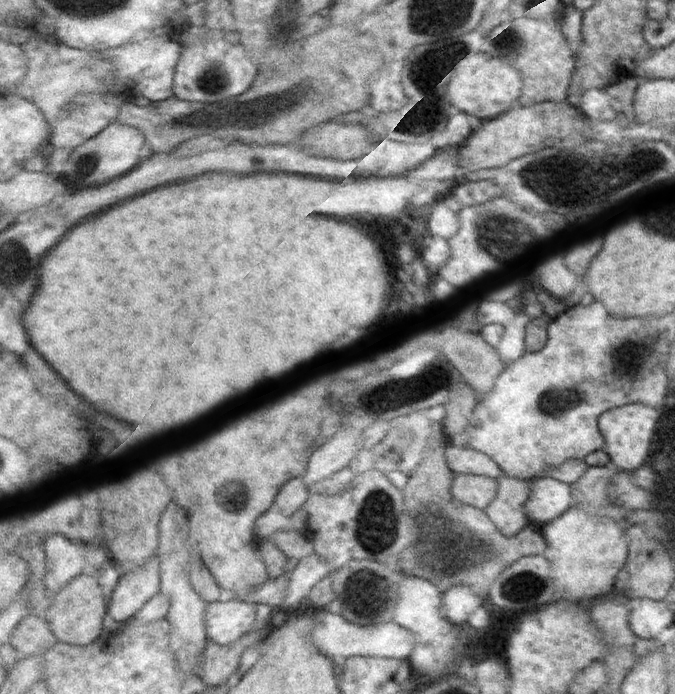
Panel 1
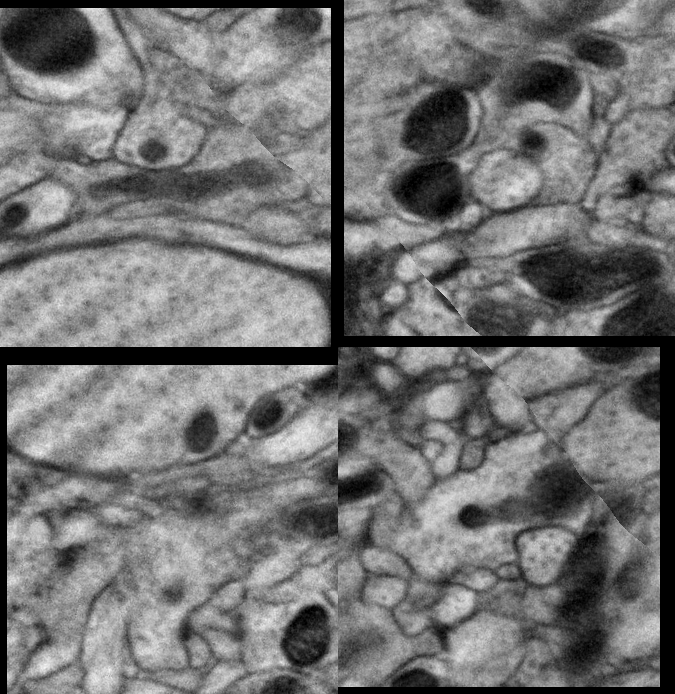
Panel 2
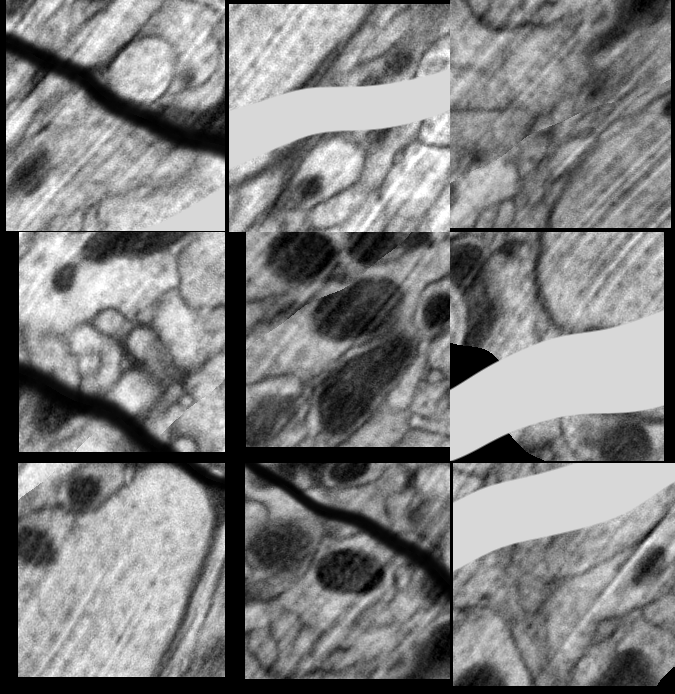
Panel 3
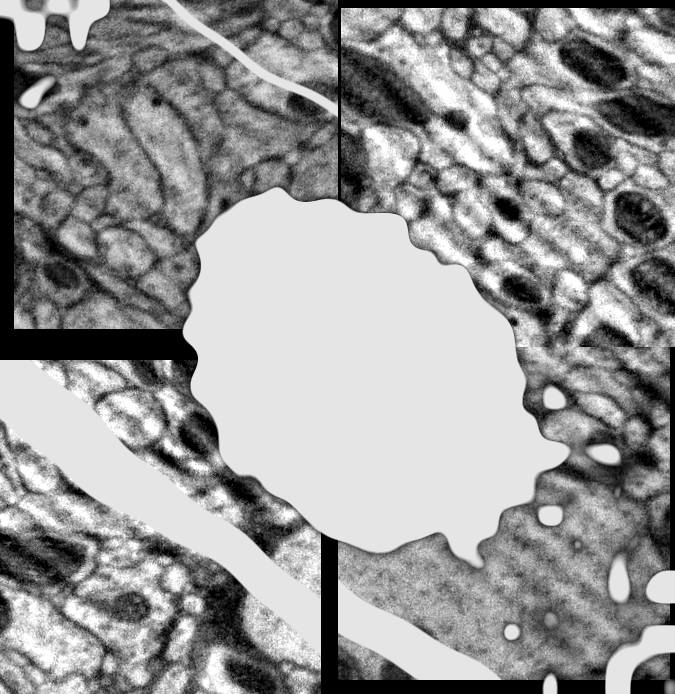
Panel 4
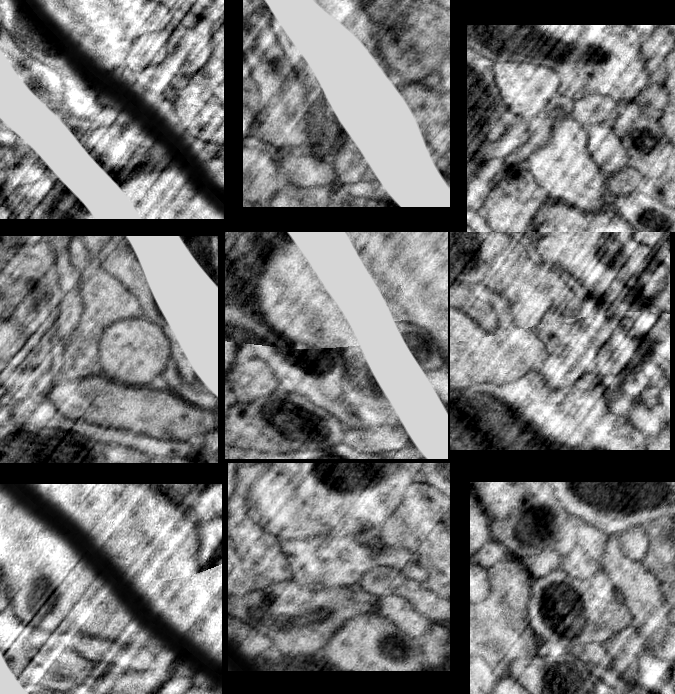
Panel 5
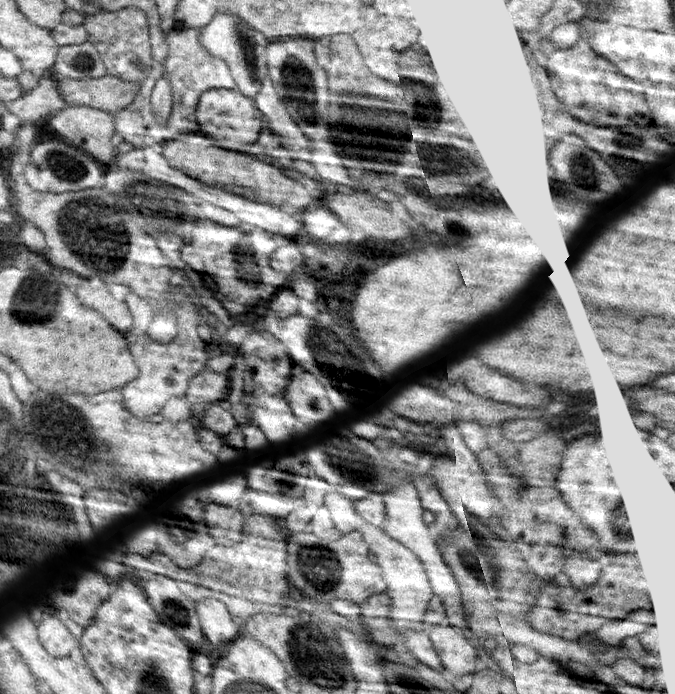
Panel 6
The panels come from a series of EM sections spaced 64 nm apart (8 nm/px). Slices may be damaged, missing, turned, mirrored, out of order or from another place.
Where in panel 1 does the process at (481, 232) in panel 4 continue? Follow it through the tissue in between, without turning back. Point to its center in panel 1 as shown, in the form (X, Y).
(548, 496)

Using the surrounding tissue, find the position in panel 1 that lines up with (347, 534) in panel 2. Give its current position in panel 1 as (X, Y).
(425, 435)

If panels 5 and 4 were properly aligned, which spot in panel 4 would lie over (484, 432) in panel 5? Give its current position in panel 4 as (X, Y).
(350, 86)

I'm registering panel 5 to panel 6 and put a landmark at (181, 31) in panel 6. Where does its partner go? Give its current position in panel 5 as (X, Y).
(93, 254)

